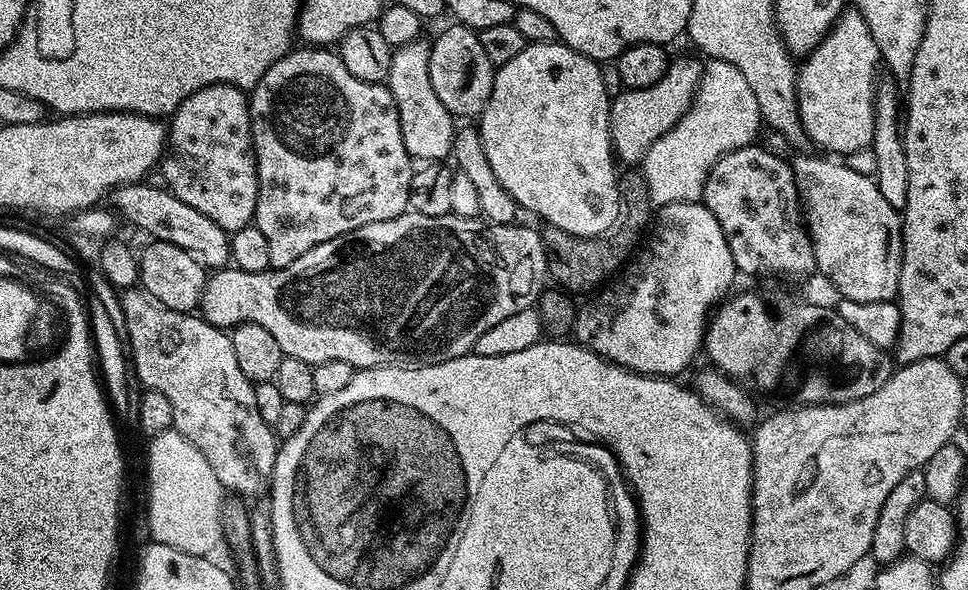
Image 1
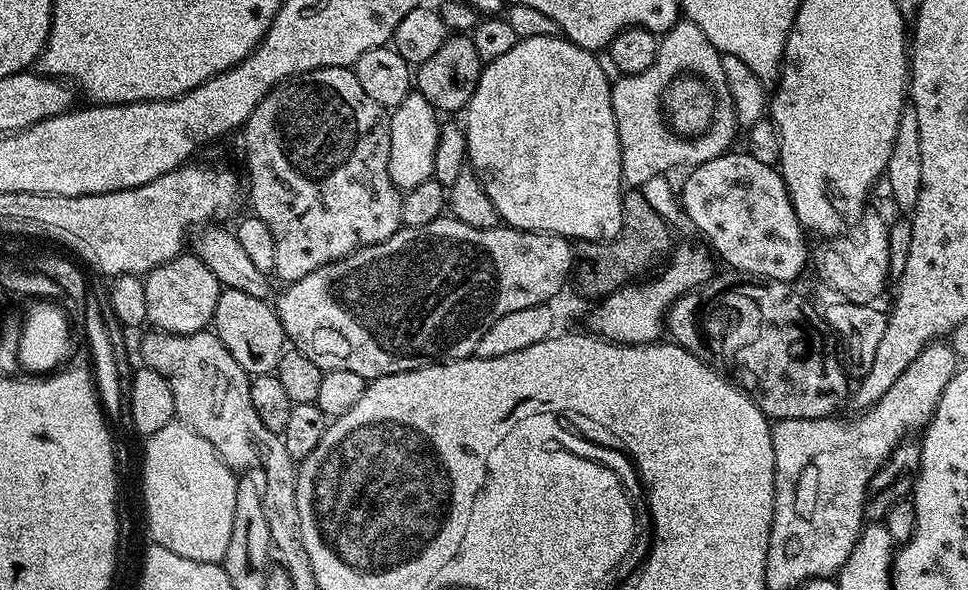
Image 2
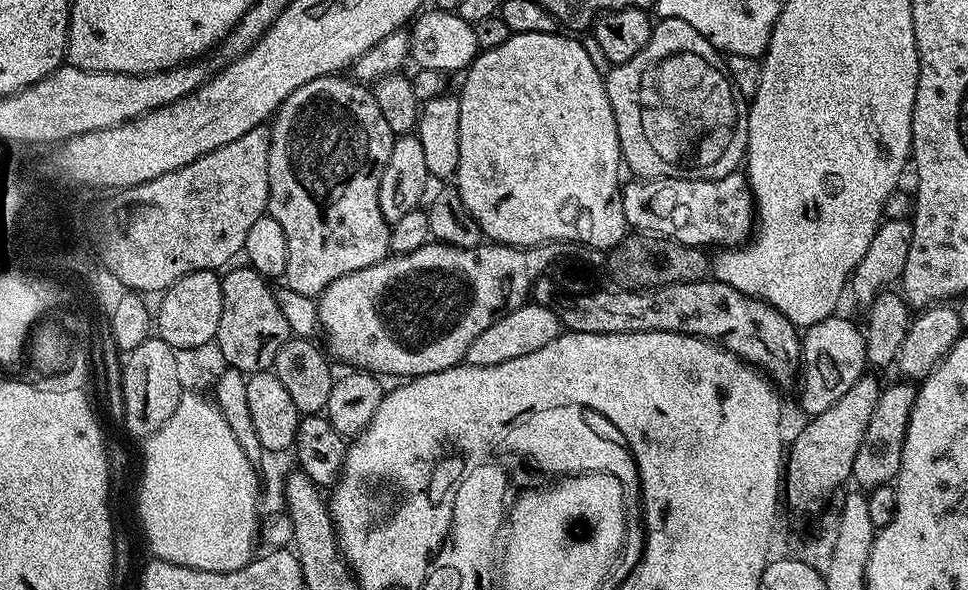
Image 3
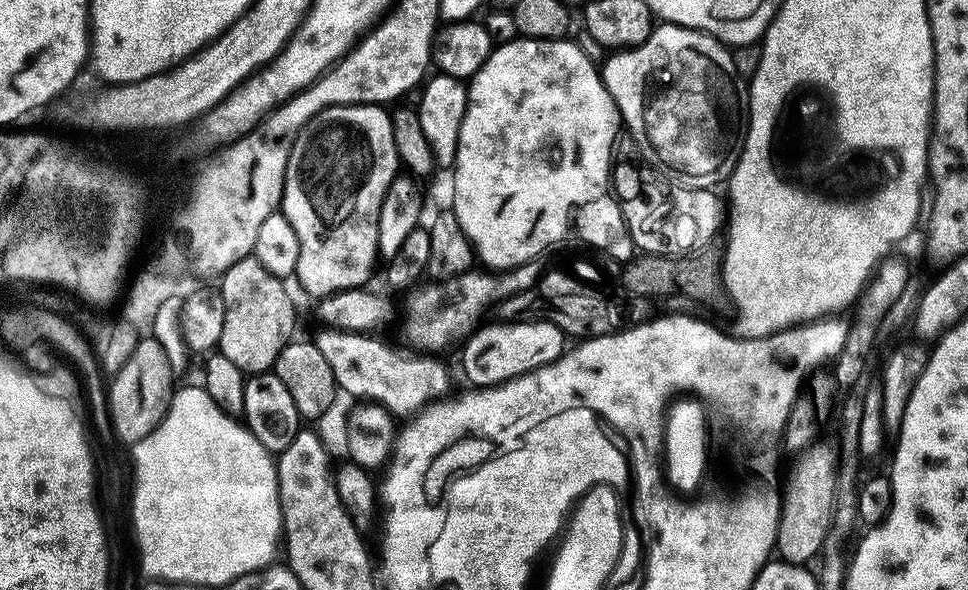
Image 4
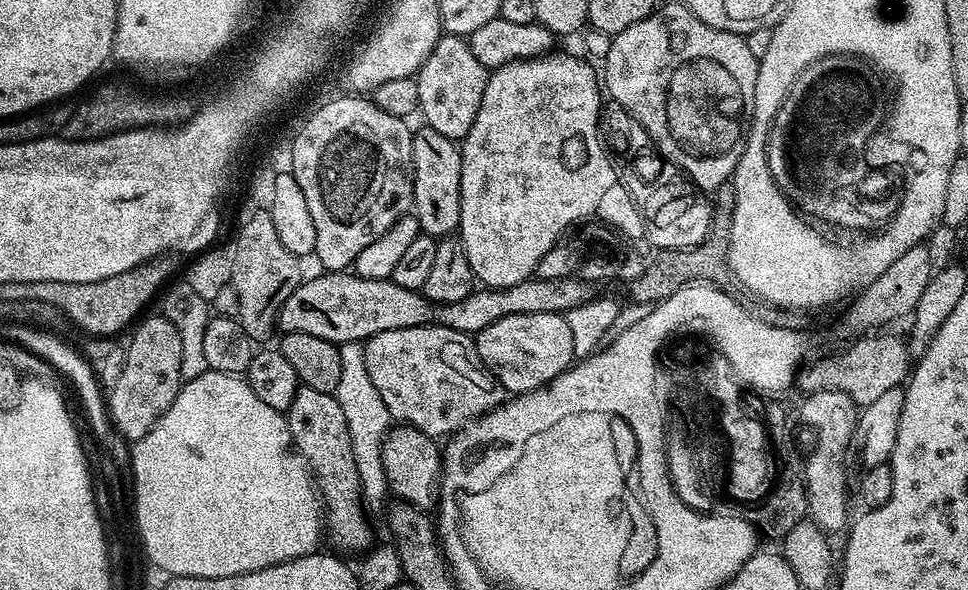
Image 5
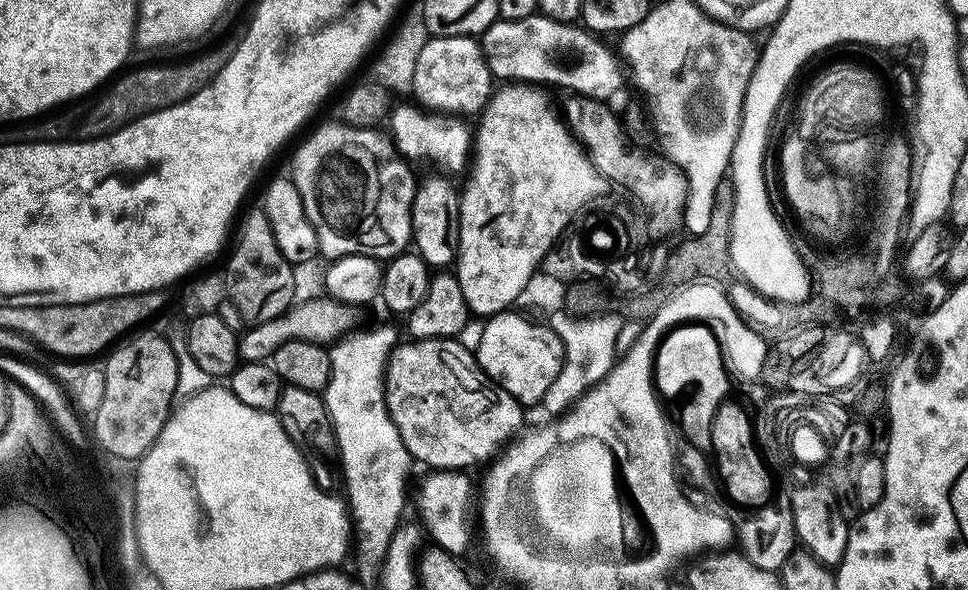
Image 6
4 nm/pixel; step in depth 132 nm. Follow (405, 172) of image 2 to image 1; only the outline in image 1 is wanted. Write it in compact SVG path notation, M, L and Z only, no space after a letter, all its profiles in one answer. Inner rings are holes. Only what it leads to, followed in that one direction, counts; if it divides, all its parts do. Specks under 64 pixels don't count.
M427 39L415 40L393 51L386 83L398 106L402 142L406 142L406 150L420 162L443 161L452 151L452 140L458 128L452 125L455 124L454 118L446 106L442 106L438 94L434 94L434 86L430 82L430 44Z

